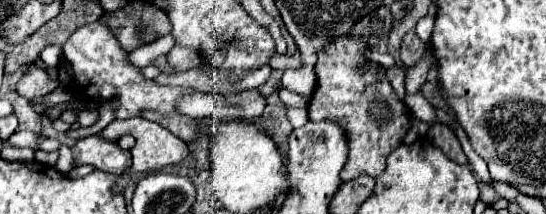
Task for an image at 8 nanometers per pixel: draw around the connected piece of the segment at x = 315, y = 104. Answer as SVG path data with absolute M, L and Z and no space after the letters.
M352 34L330 40L316 60L316 90L308 102L308 118L316 120L334 120L346 128L348 140L348 158L340 173L342 182L353 180L364 172L368 176L378 176L386 168L386 158L396 150L410 128L408 110L404 102L396 98L394 88L388 78L380 72L362 72L358 70L358 60L368 60L364 48L368 42Z

